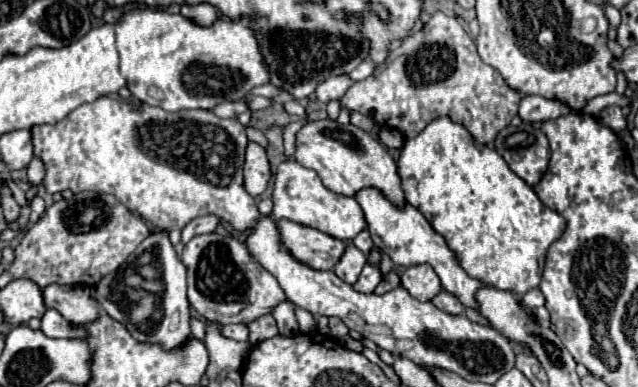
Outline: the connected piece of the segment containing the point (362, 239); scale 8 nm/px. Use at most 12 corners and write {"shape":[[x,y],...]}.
{"shape":[[368,230],[360,232],[352,242],[364,256],[374,250]]}

